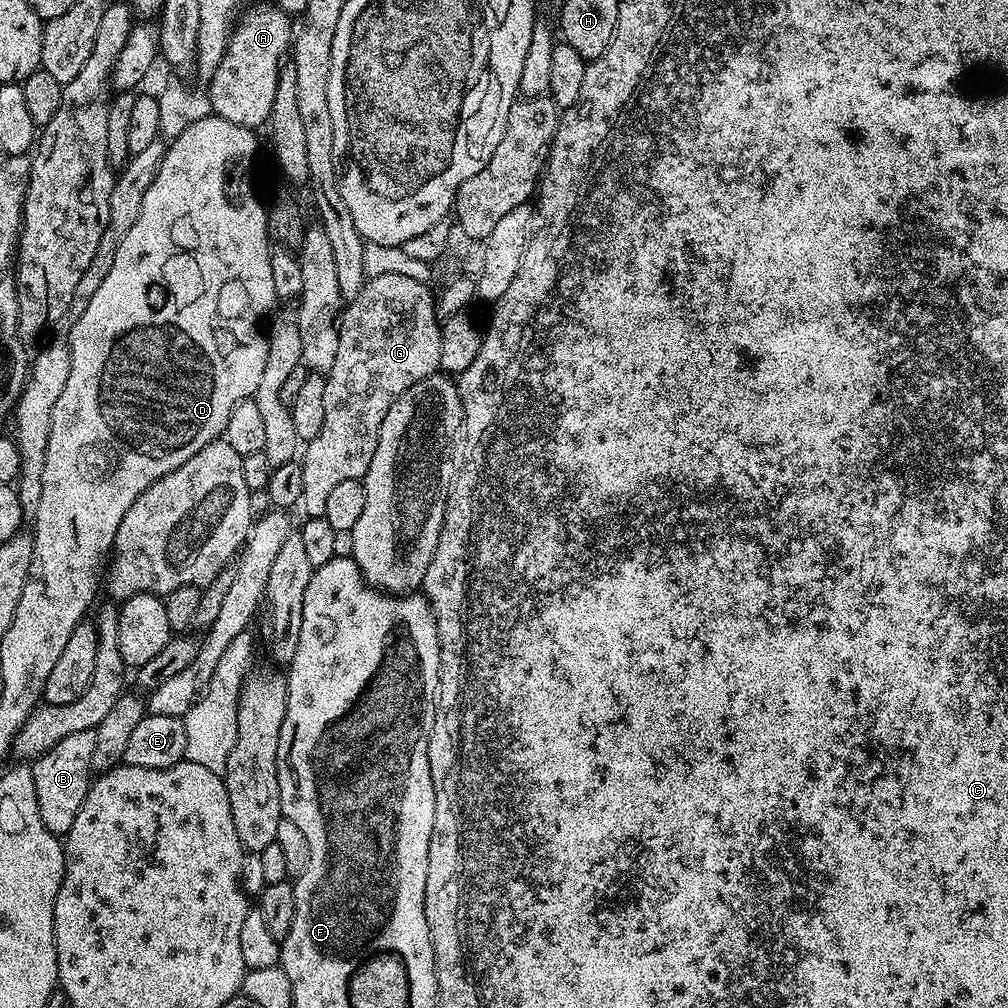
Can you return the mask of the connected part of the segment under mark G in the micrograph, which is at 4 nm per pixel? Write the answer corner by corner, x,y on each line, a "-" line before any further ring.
378,274
365,279
364,288
343,309
340,324
338,358
334,358
332,371
326,376
326,418
322,421
322,430
318,438
307,441
302,457
302,498
304,516
323,517
326,510
326,498
341,482
363,480
370,470
374,450
378,450
378,434
382,434
382,418
386,410
398,396
406,394
414,382
440,371
442,358
442,321
435,316
437,297
428,289
423,280
406,278
402,274

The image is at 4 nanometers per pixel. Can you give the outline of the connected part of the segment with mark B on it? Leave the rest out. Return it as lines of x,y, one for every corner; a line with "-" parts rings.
81,730
78,734
70,734
62,738
48,752
35,757
31,765
34,774
34,790
38,794
38,814
42,814
42,822
46,822
46,830
55,836
63,837
74,826
74,818
78,818
78,810
82,810
82,802
88,793
88,786
94,779
92,759
96,734
93,730

